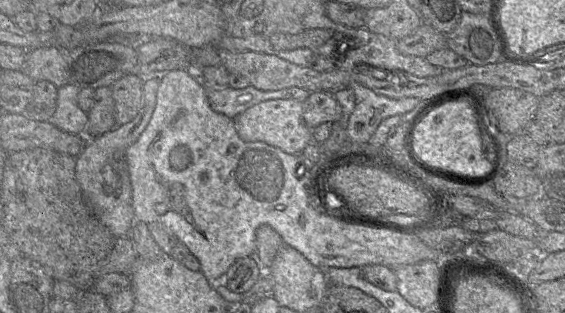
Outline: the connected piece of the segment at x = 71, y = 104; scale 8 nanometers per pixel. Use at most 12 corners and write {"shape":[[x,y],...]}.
{"shape":[[73,84],[58,89],[49,122],[85,136],[88,114],[78,106]]}

